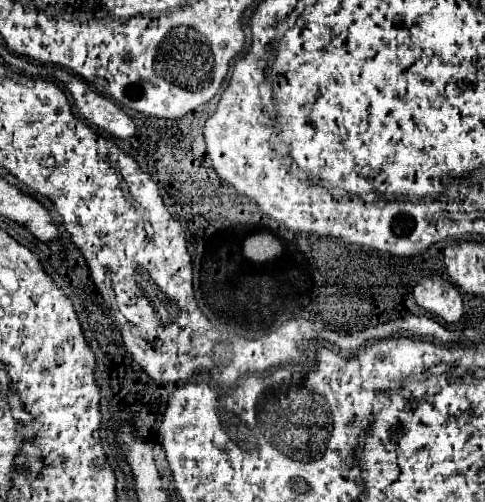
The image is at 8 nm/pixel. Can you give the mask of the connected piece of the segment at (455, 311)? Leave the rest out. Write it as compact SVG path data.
M440 277L420 279L420 283L414 287L414 299L420 307L442 319L446 325L454 325L462 319L464 307L460 293L452 283Z

